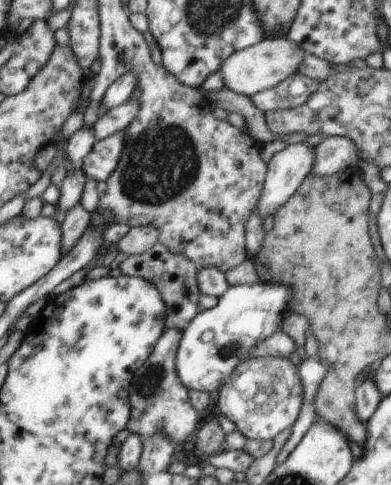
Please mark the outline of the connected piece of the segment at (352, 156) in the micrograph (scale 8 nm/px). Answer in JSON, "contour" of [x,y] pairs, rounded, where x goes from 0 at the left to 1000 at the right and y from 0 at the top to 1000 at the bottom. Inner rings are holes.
{"contour":[[[847,280],[801,303],[806,332],[793,365],[841,365],[908,342],[926,324],[916,297],[877,280]]]}

